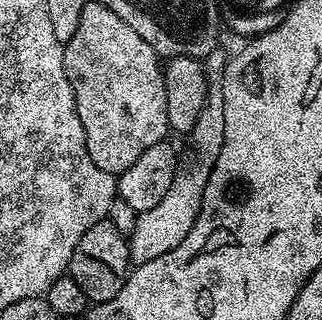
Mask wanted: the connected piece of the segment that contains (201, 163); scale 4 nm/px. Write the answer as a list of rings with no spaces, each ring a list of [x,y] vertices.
[[[219,47],[204,58],[206,70],[206,102],[200,111],[194,129],[188,135],[195,149],[194,158],[190,161],[190,170],[179,172],[172,187],[168,187],[168,195],[156,203],[156,207],[148,207],[148,211],[138,214],[136,227],[128,234],[131,262],[141,263],[148,259],[156,259],[156,255],[164,255],[176,247],[192,231],[192,223],[196,223],[198,212],[202,210],[202,196],[208,183],[208,175],[216,163],[224,143],[224,91],[222,76],[226,70],[228,53]]]

